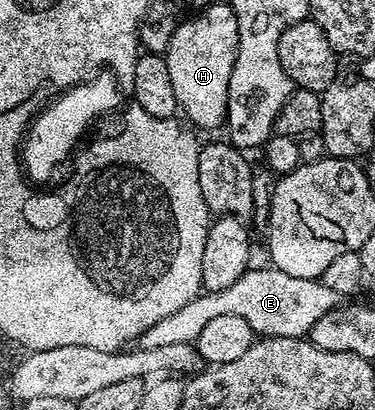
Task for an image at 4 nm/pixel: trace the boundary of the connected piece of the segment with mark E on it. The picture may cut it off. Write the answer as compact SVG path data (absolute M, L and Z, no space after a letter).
M271 265L253 266L244 275L230 285L230 289L222 291L204 291L196 296L178 313L170 313L142 333L139 346L146 349L159 349L161 345L195 344L202 329L211 320L227 314L243 317L250 324L255 334L260 337L294 337L299 339L311 332L314 321L322 318L322 313L330 313L330 309L340 306L342 297L334 289L326 289L320 279L306 280L301 277L290 277Z

